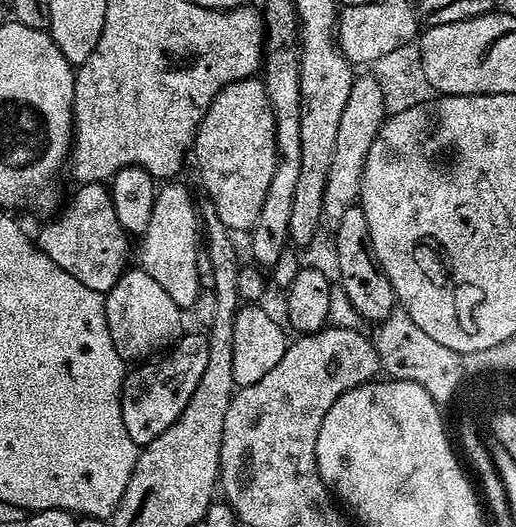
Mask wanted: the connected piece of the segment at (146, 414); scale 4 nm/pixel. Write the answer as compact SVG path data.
M184 333L166 352L143 360L134 368L128 369L121 388L121 416L125 420L125 432L129 432L129 440L142 448L147 446L169 424L185 412L185 404L193 396L197 384L201 384L201 375L205 373L205 364L209 364L209 344L202 333Z

